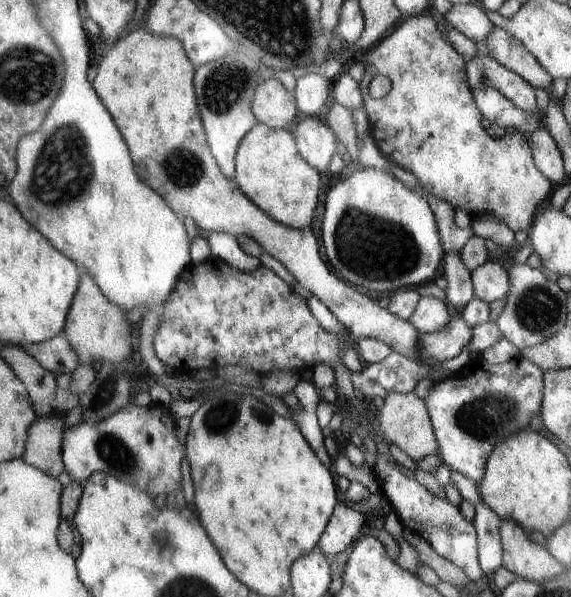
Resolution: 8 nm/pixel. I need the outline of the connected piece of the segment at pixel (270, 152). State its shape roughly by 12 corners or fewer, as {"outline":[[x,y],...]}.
{"outline":[[261,122],[236,181],[275,220],[315,222],[323,176],[293,129]]}

